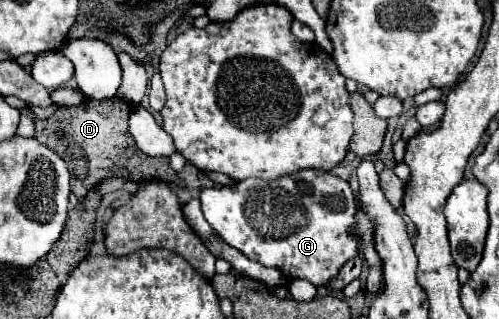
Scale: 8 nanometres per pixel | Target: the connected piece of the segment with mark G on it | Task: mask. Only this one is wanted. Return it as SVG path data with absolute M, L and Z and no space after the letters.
M306 169L276 181L244 179L232 187L202 189L200 203L204 217L228 245L236 247L252 261L280 269L290 279L306 279L316 287L326 285L332 277L338 275L340 267L348 259L358 255L358 243L348 235L348 227L354 225L356 211L352 189L348 181L332 175L330 171Z

